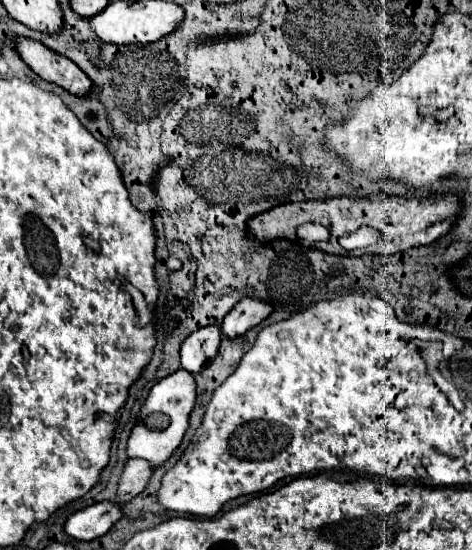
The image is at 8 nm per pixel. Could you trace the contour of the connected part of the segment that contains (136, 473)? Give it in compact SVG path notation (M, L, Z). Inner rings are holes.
M128 459L118 479L116 503L122 505L124 501L130 501L132 497L136 497L146 487L150 475L152 475L150 463L146 463L144 459Z

